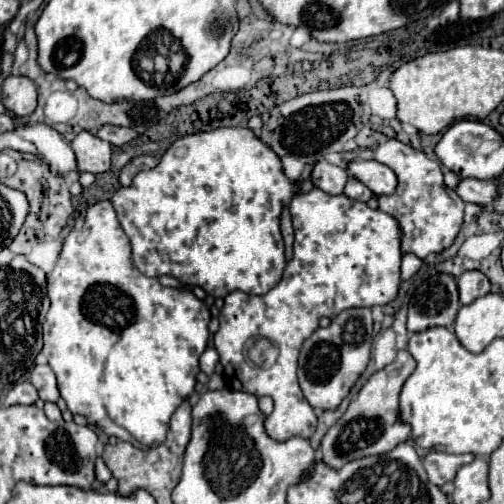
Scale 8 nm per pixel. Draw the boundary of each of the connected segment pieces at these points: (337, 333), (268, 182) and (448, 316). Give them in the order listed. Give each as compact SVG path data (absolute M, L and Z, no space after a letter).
M351 307L339 313L329 327L319 327L301 347L299 387L311 407L335 409L369 363L373 321L369 307Z
M219 127L177 139L159 165L139 171L129 187L119 187L111 197L119 223L131 239L133 265L147 277L171 275L183 285L199 285L213 297L233 291L263 295L283 275L281 211L299 193L299 183L287 179L279 155L249 127Z
M435 273L429 281L423 281L415 289L409 301L407 329L419 333L423 329L441 325L451 327L461 307L457 279L449 273Z

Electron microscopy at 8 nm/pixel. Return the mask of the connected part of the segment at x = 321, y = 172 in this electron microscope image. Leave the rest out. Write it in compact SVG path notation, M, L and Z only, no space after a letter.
M319 161L319 165L315 165L315 169L311 173L313 185L323 189L329 195L341 195L347 179L349 179L349 175L347 175L345 167L331 165L327 161Z

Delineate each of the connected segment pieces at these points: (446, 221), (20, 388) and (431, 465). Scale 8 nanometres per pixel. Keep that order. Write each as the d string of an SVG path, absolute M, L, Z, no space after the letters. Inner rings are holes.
M389 139L379 145L375 151L375 159L393 169L399 179L395 193L381 195L377 199L379 209L393 215L401 227L401 253L413 253L419 259L425 259L431 253L447 249L457 237L463 223L465 201L455 193L455 189L445 185L439 165L431 161L421 149L413 149L399 139Z
M17 383L9 389L3 405L33 405L39 399L37 389L31 383Z
M431 451L423 459L423 467L429 475L429 481L433 485L445 485L447 481L455 479L455 473L461 465L467 465L473 461L473 455L451 455L445 451Z

